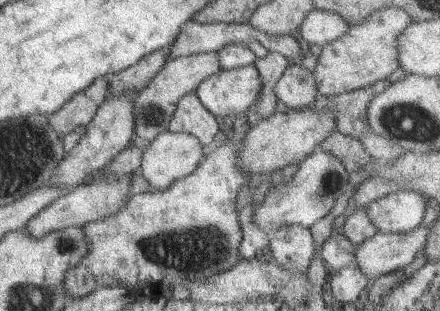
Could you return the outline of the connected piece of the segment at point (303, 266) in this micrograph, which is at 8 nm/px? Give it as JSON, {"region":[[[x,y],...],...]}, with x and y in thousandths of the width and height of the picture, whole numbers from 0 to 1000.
{"region":[[[650,723],[614,749],[614,810],[623,836],[661,878],[695,871],[714,823],[711,778],[705,733]]]}

